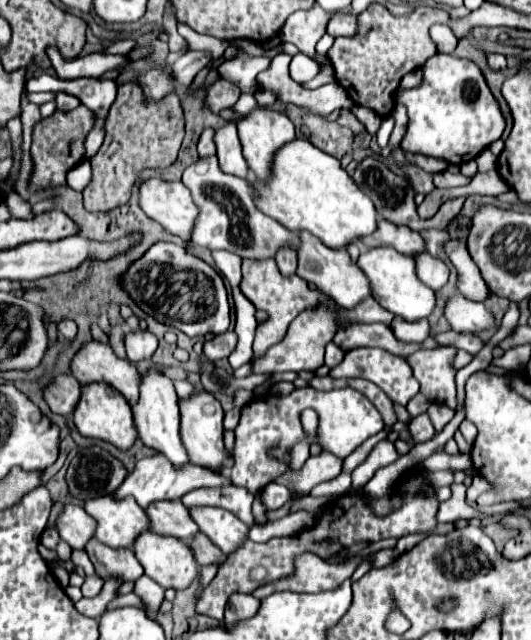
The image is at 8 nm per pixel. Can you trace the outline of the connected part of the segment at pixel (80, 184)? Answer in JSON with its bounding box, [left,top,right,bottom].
[67,161,93,191]

